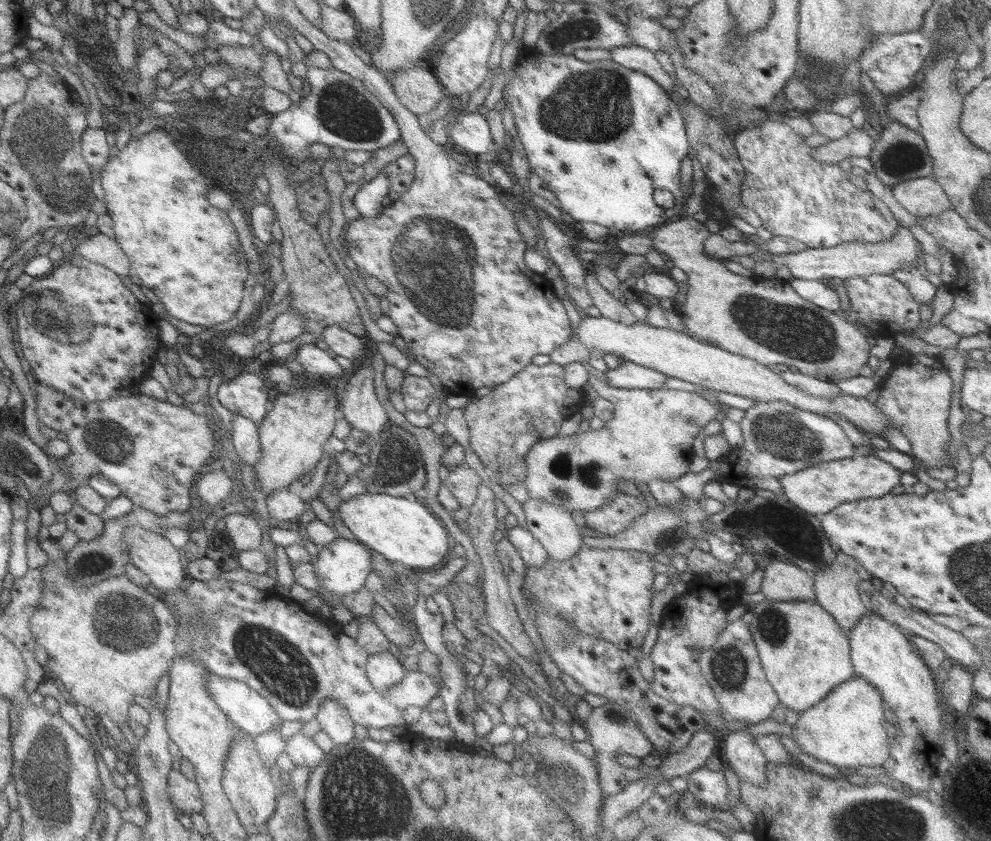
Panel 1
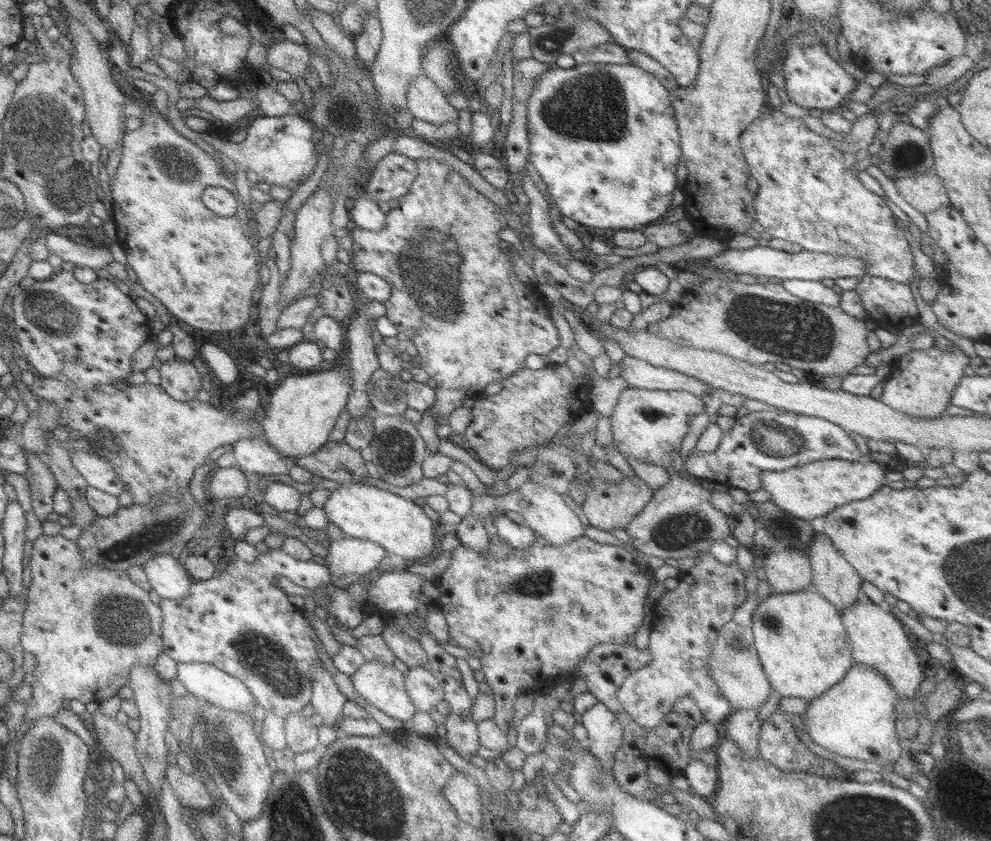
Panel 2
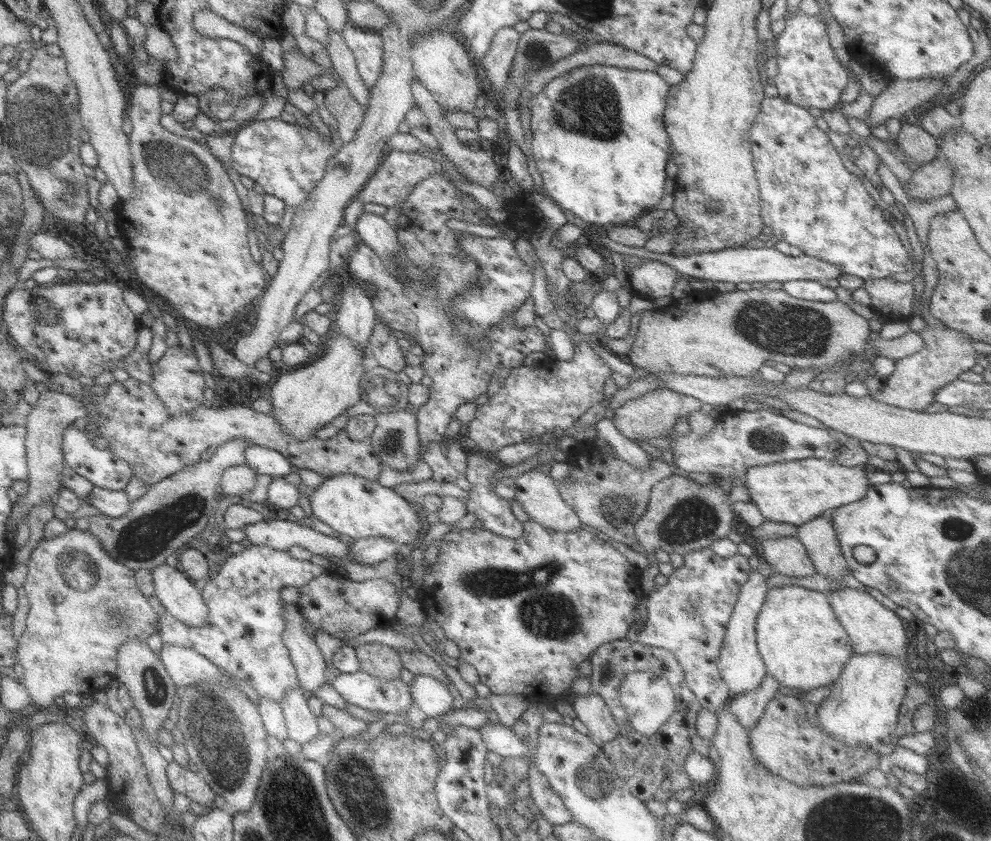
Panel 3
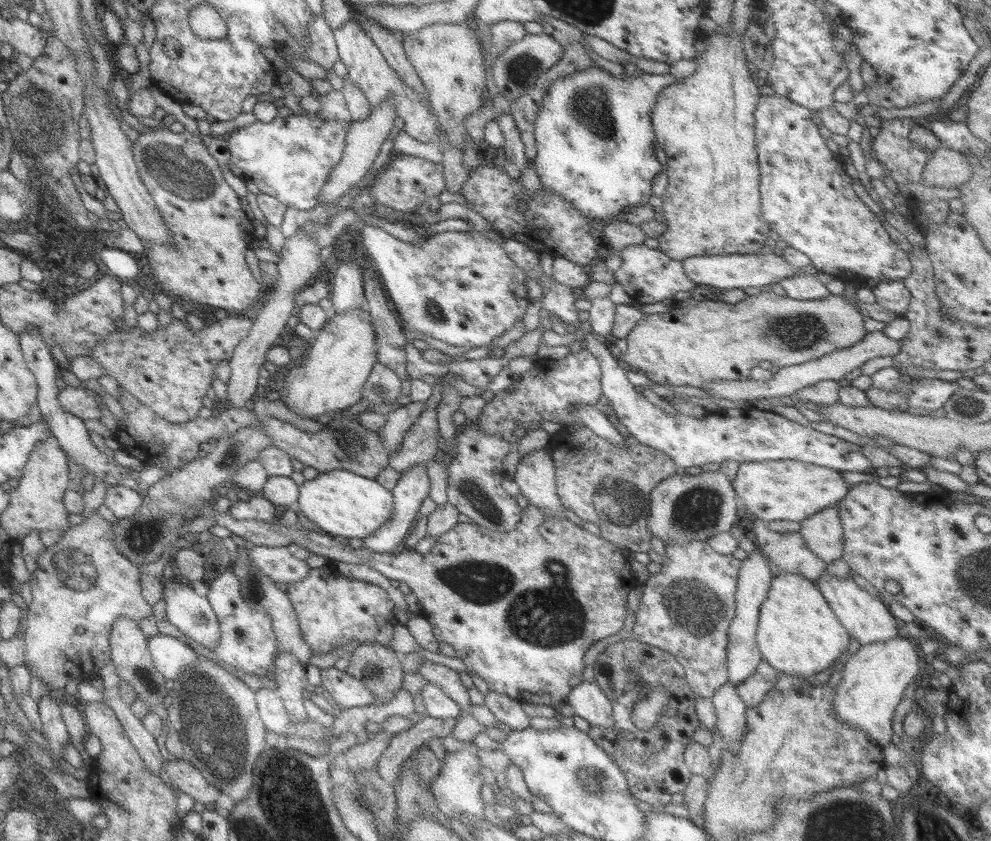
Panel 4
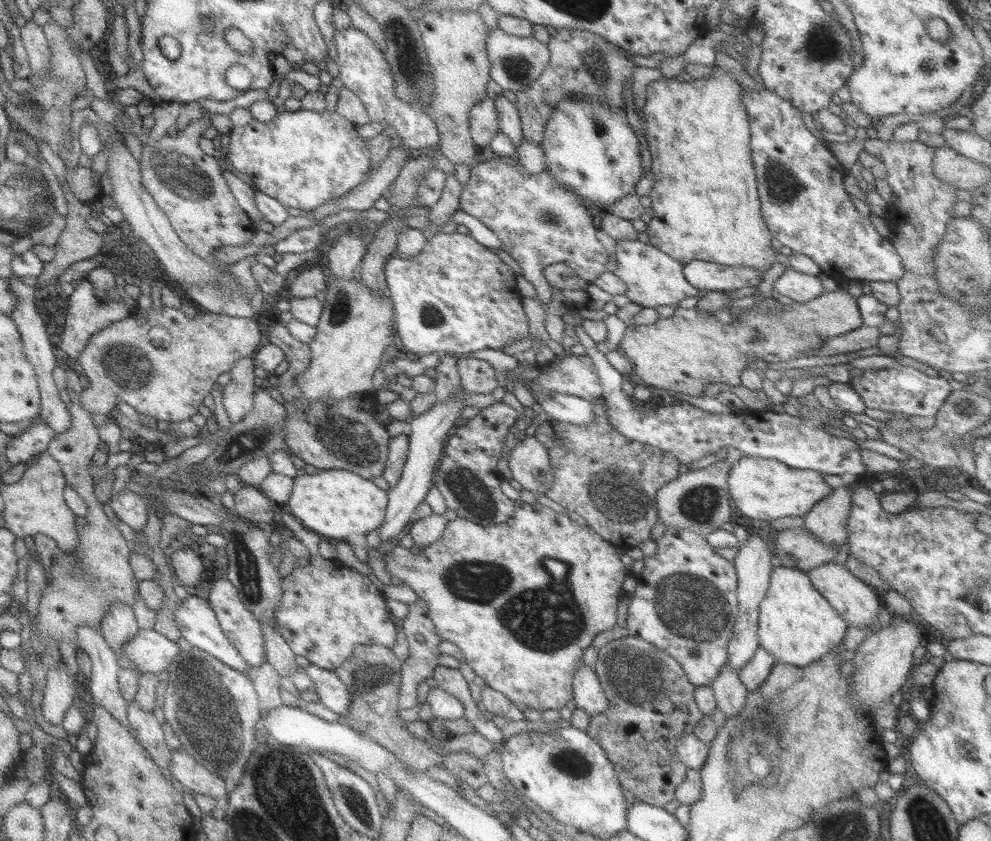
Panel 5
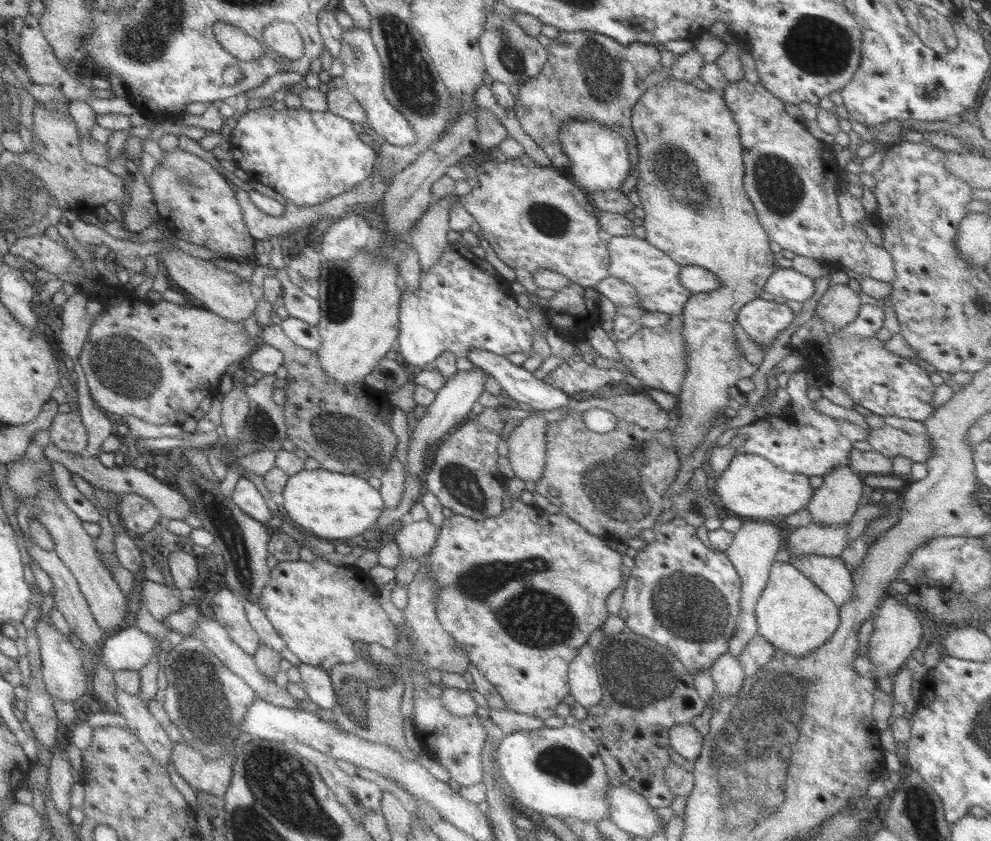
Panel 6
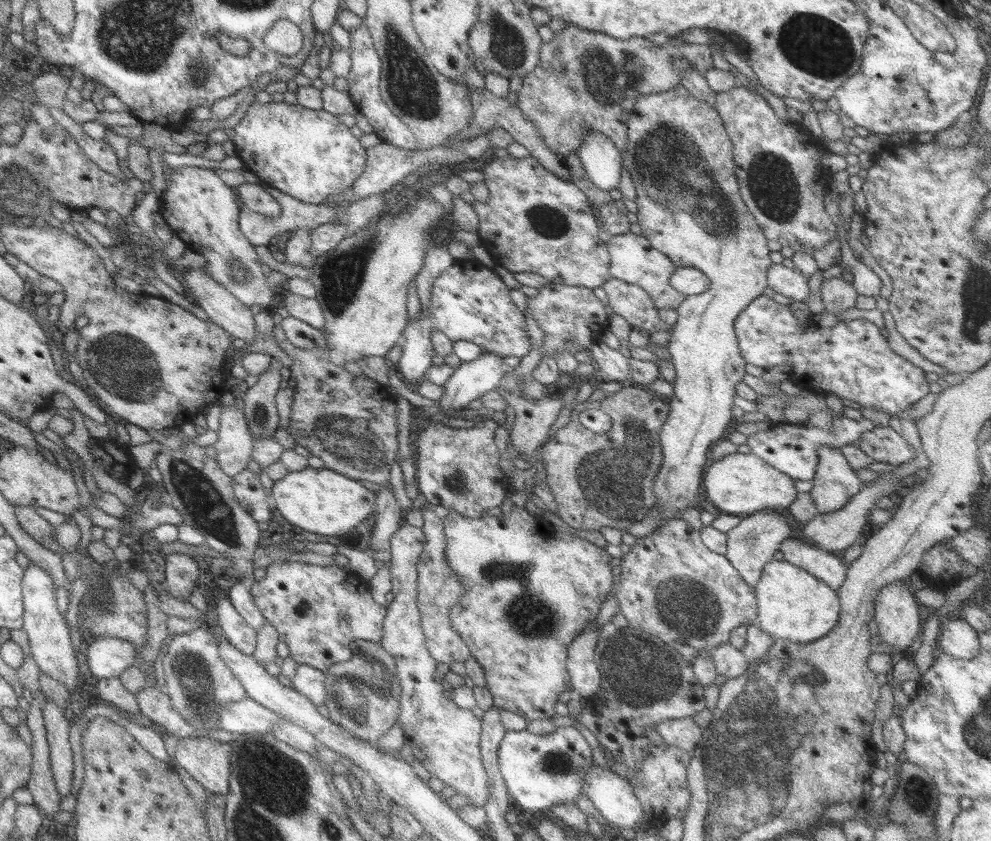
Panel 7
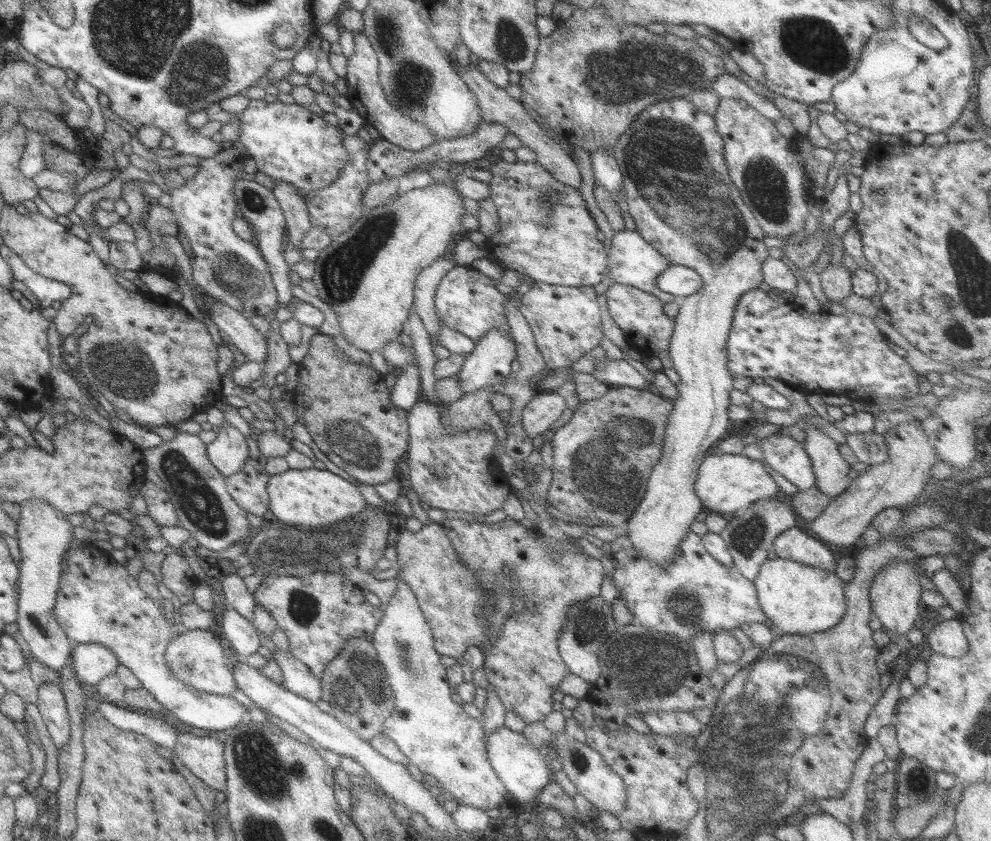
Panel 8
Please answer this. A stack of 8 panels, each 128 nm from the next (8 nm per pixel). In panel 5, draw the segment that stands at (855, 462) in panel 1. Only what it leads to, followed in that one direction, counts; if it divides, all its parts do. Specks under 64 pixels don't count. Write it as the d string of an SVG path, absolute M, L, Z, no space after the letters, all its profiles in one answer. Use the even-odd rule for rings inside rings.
M745 456L730 465L726 483L730 500L741 516L768 522L777 518L803 517L816 502L832 491L820 472L792 469L776 460Z

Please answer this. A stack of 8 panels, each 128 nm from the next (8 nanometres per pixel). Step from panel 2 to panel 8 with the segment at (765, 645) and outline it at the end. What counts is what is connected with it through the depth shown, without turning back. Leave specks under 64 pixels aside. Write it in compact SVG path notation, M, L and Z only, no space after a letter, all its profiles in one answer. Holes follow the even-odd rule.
M777 557L761 564L752 583L768 626L784 635L805 636L825 631L837 624L845 612L842 582L830 570L820 570Z

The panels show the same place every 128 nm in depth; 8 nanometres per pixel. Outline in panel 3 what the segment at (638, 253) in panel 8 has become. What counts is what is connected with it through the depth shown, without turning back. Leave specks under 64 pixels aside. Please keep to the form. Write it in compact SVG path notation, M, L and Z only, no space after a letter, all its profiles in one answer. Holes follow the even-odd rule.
M644 260L640 266L633 265L629 270L627 281L634 296L650 301L668 296L675 286L676 279L679 278L681 276L669 266Z

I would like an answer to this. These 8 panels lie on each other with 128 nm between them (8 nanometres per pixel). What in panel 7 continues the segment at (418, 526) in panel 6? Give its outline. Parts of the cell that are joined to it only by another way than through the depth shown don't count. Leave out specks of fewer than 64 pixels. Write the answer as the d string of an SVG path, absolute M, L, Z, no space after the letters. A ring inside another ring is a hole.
M401 525L393 532L386 547L390 554L388 573L393 601L387 603L382 637L378 644L393 660L395 686L400 688L399 712L395 723L401 725L404 743L409 746L413 760L417 760L429 775L439 779L445 787L450 787L455 795L467 799L467 805L483 806L487 802L489 785L478 748L481 721L470 710L455 706L451 699L442 695L442 678L436 673L436 662L426 649L419 624L415 598L416 564L423 549L423 531Z

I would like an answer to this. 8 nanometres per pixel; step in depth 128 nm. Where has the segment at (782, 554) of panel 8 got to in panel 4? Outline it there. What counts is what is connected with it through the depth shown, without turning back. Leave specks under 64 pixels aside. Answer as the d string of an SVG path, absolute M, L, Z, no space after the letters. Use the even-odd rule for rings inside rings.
M822 573L816 580L816 587L823 595L831 612L846 630L849 638L855 638L859 646L872 642L887 642L897 636L895 617L877 597L861 589L852 578L840 579Z

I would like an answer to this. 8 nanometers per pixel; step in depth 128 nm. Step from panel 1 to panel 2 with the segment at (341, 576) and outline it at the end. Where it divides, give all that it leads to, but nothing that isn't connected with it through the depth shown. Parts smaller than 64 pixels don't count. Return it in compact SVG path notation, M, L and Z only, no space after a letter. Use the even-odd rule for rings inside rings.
M343 537L333 540L327 546L325 565L331 576L345 576L345 573L362 576L377 568L379 561L385 557L385 551L365 540Z

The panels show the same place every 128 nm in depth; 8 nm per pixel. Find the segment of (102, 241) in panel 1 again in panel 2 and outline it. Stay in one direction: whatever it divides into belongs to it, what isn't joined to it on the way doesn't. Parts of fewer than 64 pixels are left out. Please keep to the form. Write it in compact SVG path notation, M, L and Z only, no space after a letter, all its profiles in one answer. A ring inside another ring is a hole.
M54 232L47 233L45 246L49 255L58 256L63 262L89 267L93 271L105 269L113 262L109 249L105 246L77 244Z

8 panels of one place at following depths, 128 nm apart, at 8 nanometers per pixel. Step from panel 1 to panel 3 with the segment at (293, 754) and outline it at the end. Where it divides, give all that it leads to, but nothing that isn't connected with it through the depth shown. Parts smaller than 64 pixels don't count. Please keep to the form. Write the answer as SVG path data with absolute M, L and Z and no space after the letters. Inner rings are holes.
M298 686L298 688L290 688L279 702L286 738L300 746L319 736L316 718L309 710L306 696Z

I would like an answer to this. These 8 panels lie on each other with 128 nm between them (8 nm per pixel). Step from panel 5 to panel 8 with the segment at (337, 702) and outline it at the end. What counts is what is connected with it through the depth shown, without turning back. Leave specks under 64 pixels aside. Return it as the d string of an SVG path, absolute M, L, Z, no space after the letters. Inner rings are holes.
M278 649L272 653L276 664L281 669L283 677L281 686L285 690L311 702L317 702L322 698L321 680L315 678L303 663Z

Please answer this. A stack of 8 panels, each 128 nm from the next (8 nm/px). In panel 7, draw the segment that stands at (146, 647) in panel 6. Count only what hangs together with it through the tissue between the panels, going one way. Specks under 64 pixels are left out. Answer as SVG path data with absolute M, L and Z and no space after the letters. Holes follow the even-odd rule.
M95 638L88 644L86 652L89 672L97 680L117 677L122 670L137 662L133 645L120 638Z

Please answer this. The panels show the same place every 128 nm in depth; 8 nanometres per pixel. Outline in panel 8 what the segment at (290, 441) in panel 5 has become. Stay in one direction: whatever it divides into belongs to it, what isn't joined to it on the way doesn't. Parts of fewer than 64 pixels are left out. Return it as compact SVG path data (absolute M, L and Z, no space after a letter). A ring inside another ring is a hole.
M319 331L315 335L311 337L309 340L309 348L307 349L306 354L303 356L302 360L297 363L298 365L298 384L297 391L299 393L299 398L295 398L293 400L293 405L295 404L295 415L297 416L297 424L305 426L305 430L308 432L309 436L311 436L311 440L315 443L315 446L325 454L325 456L337 466L337 468L341 468L357 480L363 484L371 484L374 486L375 484L381 484L396 478L397 473L395 472L395 463L401 460L406 452L406 448L408 445L408 424L406 421L406 411L399 410L399 408L394 408L391 406L389 402L388 390L383 381L383 375L379 372L375 371L370 366L365 366L364 364L358 364L358 362L351 362L349 358L346 358L344 354L337 353L335 347L335 343L333 343L333 339L327 337L326 335L321 334Z

